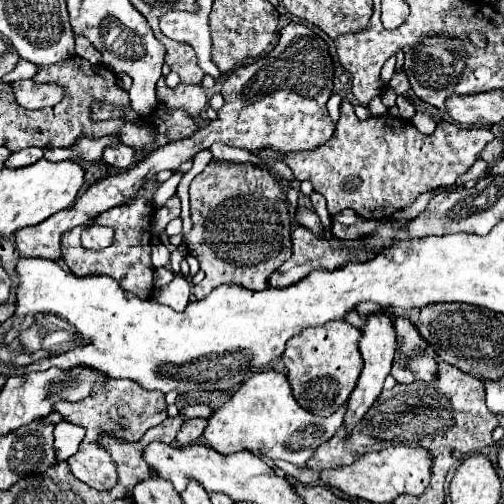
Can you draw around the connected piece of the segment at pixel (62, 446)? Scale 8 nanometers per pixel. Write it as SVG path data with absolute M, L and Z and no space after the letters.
M58 422L54 428L54 452L58 460L68 460L74 452L78 452L78 446L84 438L84 428L74 426L70 422Z

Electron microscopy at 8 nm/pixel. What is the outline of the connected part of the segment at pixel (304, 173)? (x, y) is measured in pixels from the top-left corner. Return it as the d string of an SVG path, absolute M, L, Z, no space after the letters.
M342 100L334 136L316 150L286 154L284 162L296 180L312 182L326 198L328 212L350 208L366 220L382 220L410 206L420 194L454 184L492 140L488 128L462 128L448 122L440 122L434 134L422 136L410 122L390 114L358 120L354 106Z

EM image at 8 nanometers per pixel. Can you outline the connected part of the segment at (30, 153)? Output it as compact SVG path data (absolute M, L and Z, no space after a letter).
M24 148L24 150L18 150L14 154L8 156L8 160L4 162L4 168L24 168L24 166L30 166L34 162L38 162L42 158L42 148Z

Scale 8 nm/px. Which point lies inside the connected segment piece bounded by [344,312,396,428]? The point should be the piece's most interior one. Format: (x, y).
(377, 344)

